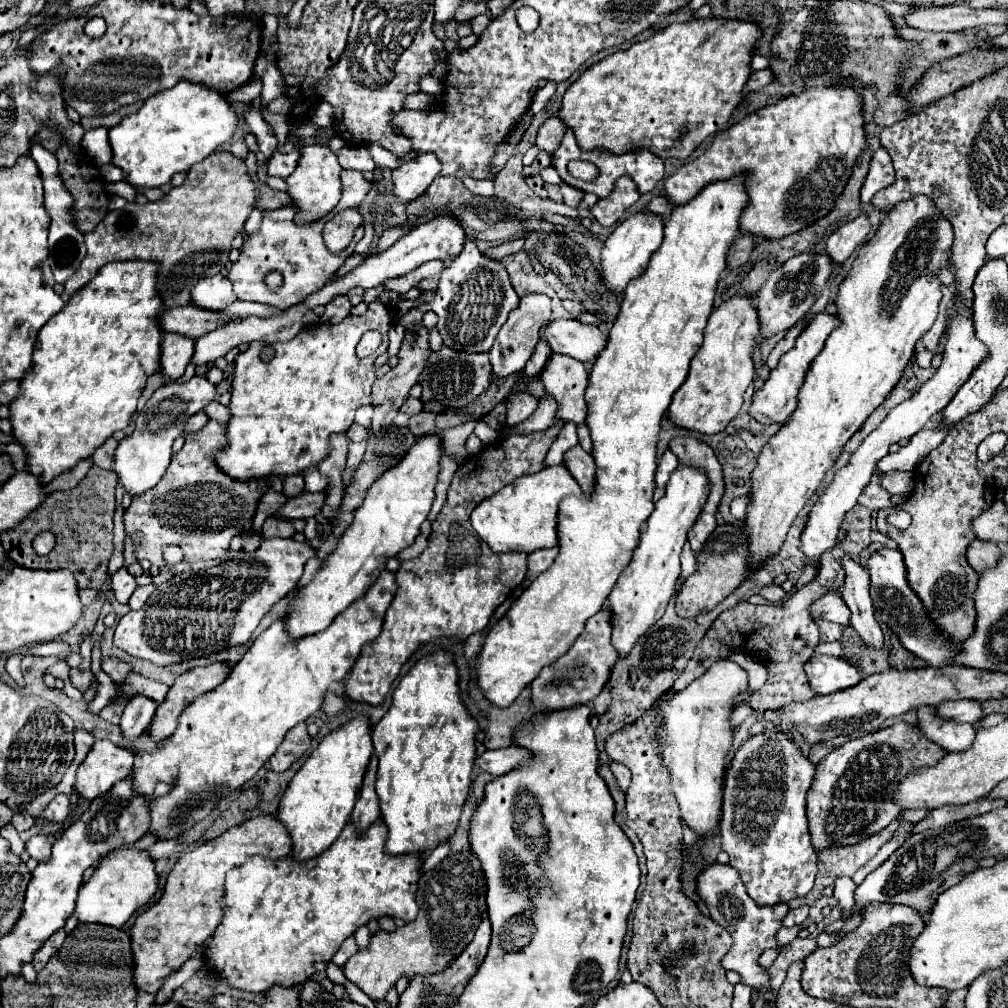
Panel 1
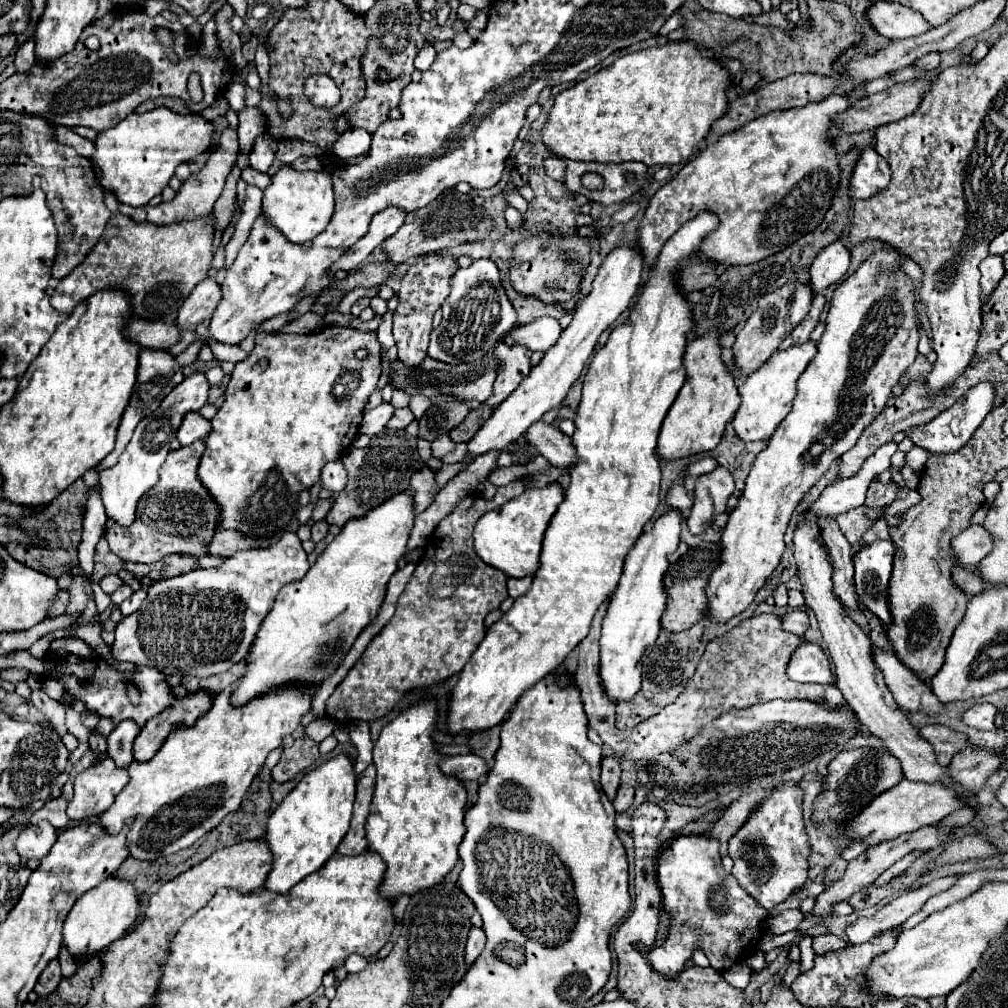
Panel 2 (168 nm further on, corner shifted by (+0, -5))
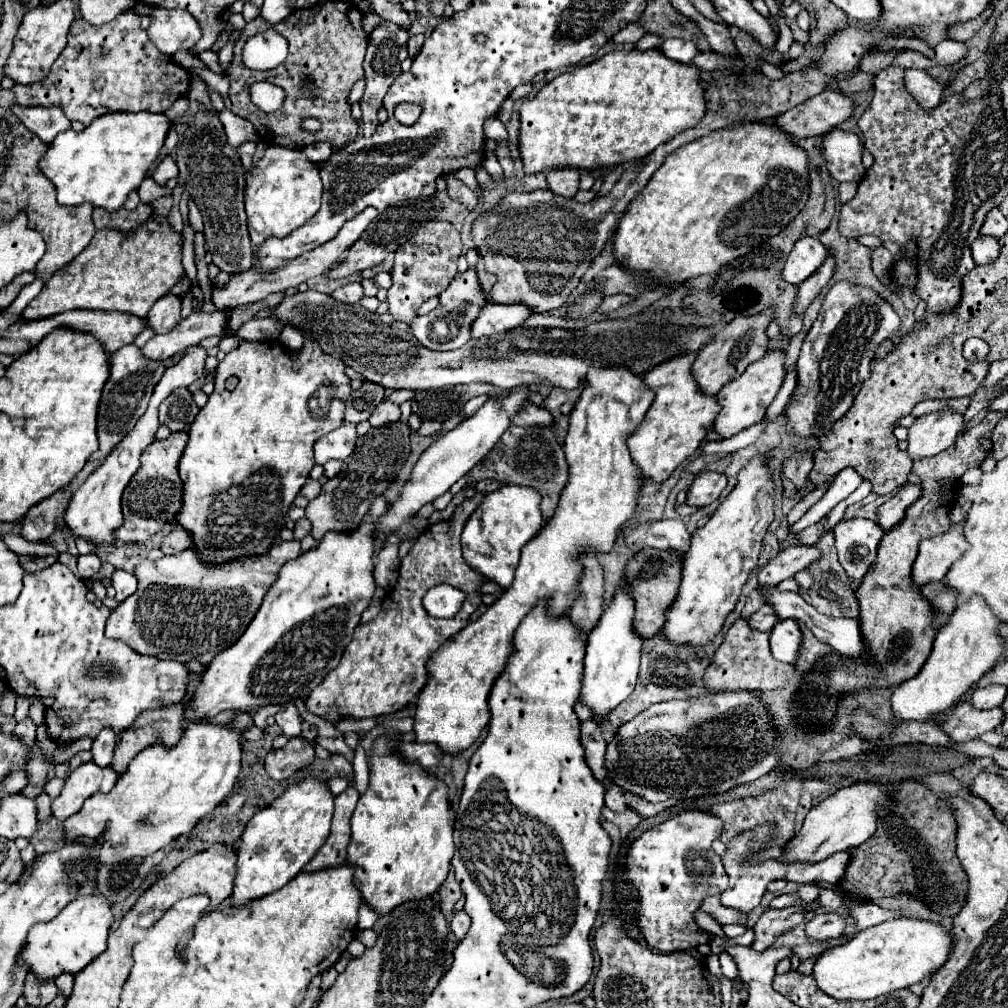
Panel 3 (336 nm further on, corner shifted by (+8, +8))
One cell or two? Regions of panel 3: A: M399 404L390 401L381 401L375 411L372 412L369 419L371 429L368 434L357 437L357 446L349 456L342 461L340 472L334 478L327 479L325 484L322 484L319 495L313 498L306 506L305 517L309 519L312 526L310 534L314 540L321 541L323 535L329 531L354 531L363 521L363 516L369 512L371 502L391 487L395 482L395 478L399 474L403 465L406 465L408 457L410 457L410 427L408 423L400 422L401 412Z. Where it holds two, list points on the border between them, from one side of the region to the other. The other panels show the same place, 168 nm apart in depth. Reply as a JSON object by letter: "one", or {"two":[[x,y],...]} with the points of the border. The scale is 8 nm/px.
{"A":{"two":[[398,421],[384,423],[371,427]]}}

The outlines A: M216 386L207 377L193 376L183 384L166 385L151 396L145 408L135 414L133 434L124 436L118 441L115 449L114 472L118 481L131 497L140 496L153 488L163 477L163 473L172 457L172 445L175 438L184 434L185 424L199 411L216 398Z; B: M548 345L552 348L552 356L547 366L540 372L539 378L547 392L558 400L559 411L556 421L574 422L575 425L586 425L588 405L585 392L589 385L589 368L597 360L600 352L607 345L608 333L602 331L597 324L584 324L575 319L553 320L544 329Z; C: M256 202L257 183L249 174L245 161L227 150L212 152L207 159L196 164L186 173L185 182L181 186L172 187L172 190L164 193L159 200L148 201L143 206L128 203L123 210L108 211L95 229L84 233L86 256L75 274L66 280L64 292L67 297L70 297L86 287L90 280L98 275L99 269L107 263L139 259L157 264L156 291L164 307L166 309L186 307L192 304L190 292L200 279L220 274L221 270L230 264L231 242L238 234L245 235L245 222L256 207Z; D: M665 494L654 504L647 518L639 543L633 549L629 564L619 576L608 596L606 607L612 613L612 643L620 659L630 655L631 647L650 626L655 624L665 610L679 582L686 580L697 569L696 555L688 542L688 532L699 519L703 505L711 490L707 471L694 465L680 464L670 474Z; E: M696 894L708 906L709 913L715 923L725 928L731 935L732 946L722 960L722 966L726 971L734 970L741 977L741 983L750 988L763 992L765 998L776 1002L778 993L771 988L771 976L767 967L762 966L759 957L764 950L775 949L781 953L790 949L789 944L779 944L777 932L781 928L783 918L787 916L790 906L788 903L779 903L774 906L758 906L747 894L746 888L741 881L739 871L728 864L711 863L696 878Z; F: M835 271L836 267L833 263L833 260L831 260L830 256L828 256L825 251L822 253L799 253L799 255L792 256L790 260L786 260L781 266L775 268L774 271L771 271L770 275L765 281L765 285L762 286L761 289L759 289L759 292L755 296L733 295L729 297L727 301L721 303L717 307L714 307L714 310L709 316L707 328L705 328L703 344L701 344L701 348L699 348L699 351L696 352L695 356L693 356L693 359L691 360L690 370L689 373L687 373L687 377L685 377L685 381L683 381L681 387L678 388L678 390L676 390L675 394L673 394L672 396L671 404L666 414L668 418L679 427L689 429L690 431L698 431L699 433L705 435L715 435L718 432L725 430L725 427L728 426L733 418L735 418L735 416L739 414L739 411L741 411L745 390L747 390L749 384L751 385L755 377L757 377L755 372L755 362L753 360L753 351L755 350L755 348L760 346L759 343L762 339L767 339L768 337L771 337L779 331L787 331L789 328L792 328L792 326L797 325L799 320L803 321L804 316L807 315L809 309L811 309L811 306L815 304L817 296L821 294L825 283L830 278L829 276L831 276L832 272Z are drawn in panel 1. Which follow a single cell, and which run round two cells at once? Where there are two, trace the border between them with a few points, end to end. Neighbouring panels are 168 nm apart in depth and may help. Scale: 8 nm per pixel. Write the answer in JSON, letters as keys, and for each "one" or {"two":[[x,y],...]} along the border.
{"A":"one","B":{"two":[[552,353],[570,355],[579,359],[587,366]]},"C":"one","D":{"two":[[687,540],[680,549],[681,551],[678,556],[680,566],[678,575],[680,581]]},"E":"one","F":{"two":[[755,296],[754,302],[759,322],[759,337],[761,339]]}}

